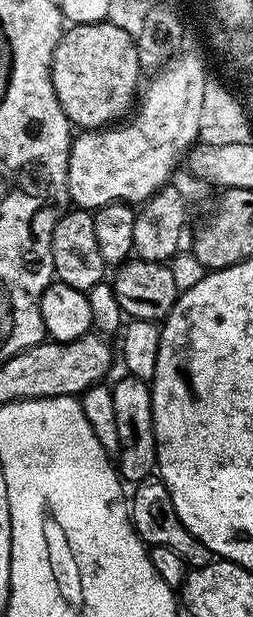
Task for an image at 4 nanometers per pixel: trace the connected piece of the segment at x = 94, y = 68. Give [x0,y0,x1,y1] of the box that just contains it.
[51,20,140,130]

